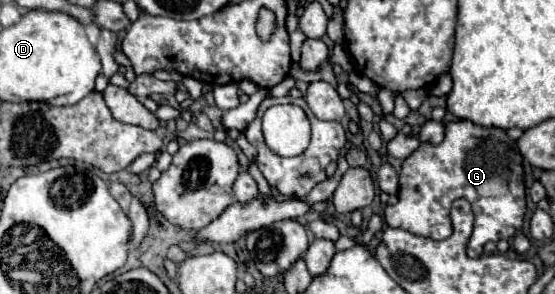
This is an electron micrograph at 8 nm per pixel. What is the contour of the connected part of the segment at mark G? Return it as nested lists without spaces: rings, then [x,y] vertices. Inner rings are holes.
[[[452,121],[446,123],[444,141],[440,145],[422,143],[406,161],[400,171],[400,193],[398,203],[386,207],[386,225],[392,229],[404,229],[420,237],[428,237],[434,241],[446,239],[452,235],[450,223],[450,205],[454,199],[466,199],[474,211],[474,231],[468,241],[468,255],[480,257],[484,243],[512,239],[516,231],[522,227],[526,213],[526,187],[524,187],[524,171],[522,171],[522,155],[516,151],[516,143],[508,141],[502,129],[486,129],[474,125],[472,121]]]

